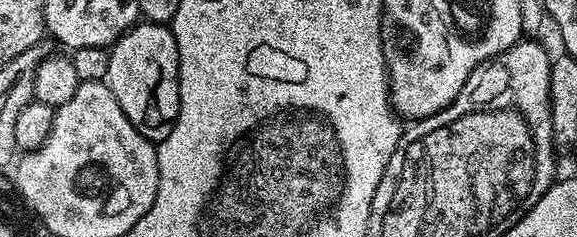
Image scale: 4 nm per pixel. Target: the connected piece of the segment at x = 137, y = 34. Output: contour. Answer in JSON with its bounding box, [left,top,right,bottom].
[104,21,178,143]

